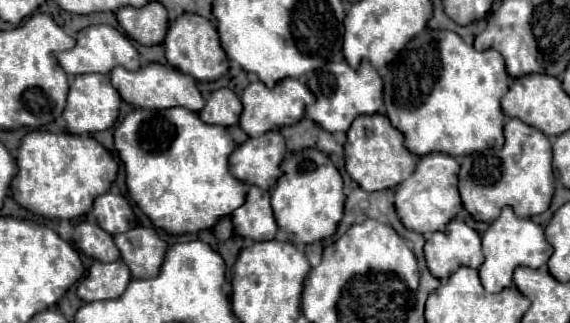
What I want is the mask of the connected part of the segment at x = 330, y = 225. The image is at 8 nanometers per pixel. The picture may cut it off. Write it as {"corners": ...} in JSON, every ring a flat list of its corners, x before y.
{"corners":[[305,149,299,153,289,153,281,165,283,175,271,195,271,207,277,225,289,235,295,245,307,245,327,239,335,233,337,223,343,217,343,179,337,167,325,153,317,149]]}

